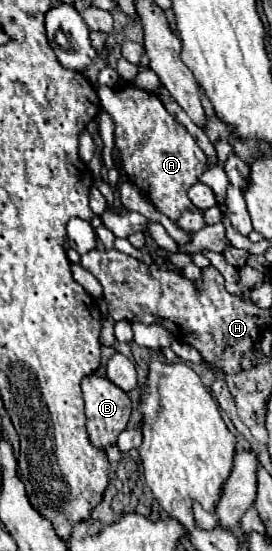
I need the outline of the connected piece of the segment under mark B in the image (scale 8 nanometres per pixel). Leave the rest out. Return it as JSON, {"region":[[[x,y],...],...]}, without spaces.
{"region":[[[91,374],[83,378],[83,398],[87,432],[97,448],[115,444],[117,436],[127,428],[131,416],[129,396],[107,378]]]}

